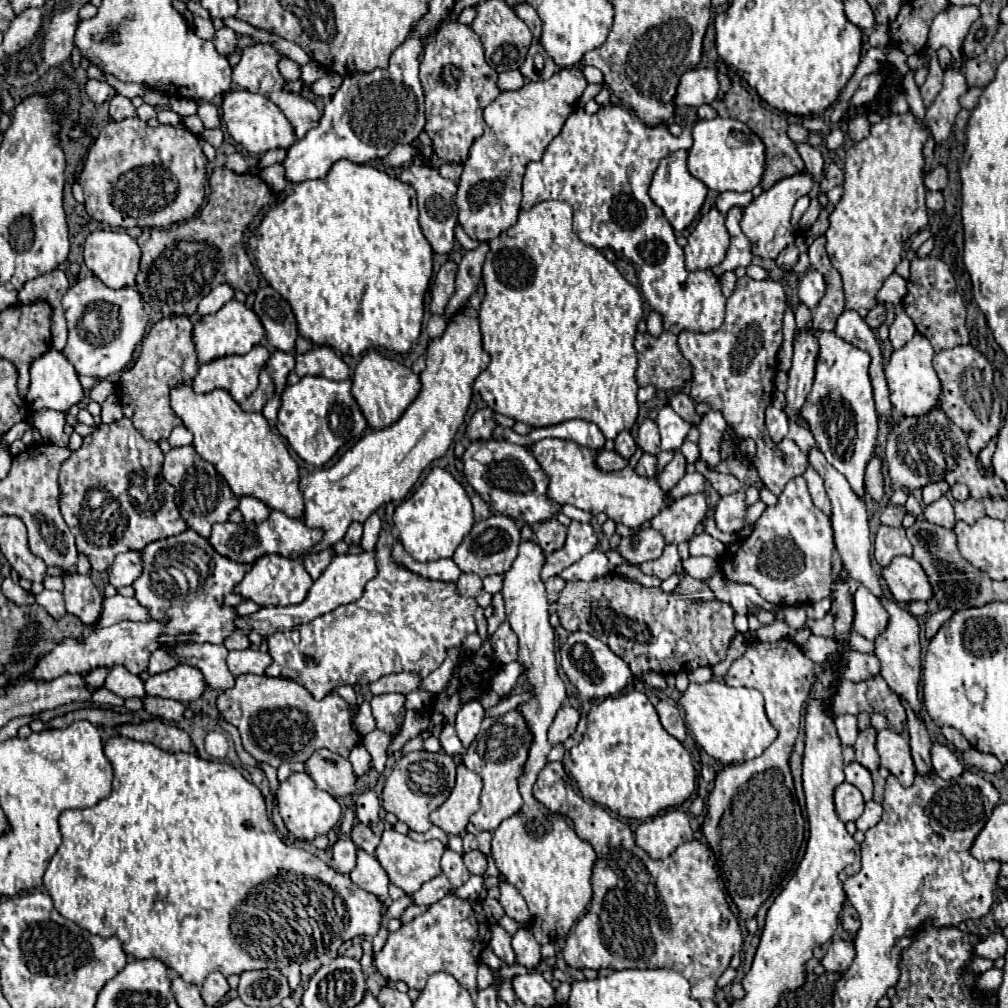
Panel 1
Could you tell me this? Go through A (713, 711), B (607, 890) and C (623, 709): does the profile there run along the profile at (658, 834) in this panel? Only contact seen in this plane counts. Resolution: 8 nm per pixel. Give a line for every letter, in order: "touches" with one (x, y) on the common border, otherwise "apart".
A: apart
B: touches (661, 858)
C: touches (658, 814)

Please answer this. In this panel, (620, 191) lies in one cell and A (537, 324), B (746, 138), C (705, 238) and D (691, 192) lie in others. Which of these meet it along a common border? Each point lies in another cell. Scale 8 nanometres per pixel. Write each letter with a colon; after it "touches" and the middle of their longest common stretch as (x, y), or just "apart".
A: touches (571, 219)
B: touches (691, 137)
C: touches (691, 270)
D: touches (650, 185)

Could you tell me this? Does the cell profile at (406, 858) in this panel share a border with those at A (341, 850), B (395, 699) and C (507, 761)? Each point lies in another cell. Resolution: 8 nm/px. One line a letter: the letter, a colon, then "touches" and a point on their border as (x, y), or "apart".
A: apart
B: apart
C: apart

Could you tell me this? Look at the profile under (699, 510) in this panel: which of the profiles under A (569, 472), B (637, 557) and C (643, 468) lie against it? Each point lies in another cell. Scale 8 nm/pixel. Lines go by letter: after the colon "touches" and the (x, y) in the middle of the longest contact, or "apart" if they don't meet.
A: touches (660, 511)
B: touches (658, 532)
C: apart

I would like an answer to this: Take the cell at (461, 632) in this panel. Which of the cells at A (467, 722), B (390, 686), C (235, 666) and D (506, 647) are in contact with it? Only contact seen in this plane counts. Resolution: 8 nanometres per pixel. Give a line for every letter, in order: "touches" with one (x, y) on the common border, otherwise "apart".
A: apart
B: touches (394, 673)
C: touches (270, 663)
D: apart

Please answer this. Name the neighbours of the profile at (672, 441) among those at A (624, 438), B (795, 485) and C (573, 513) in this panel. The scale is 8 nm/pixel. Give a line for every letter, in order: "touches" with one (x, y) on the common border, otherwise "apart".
A: apart
B: apart
C: apart

